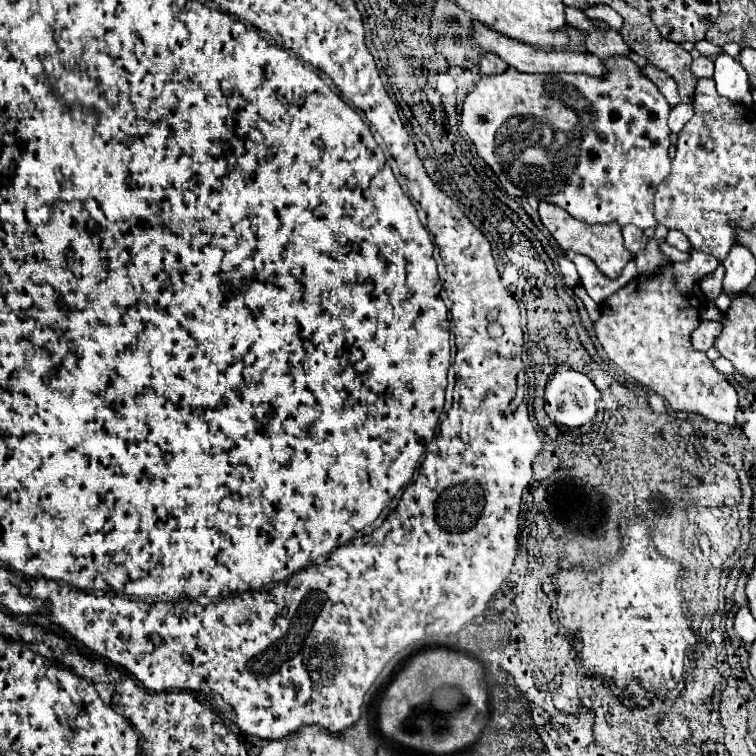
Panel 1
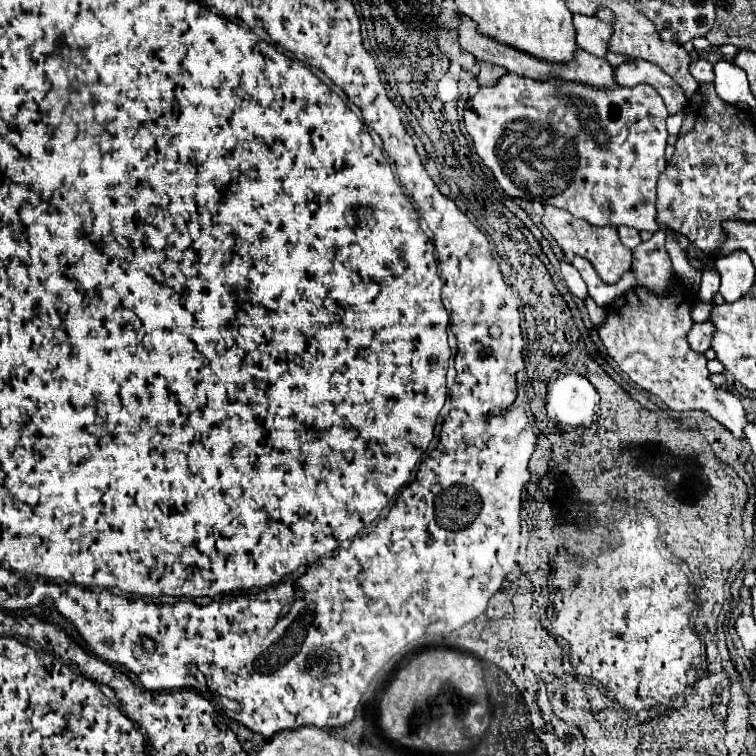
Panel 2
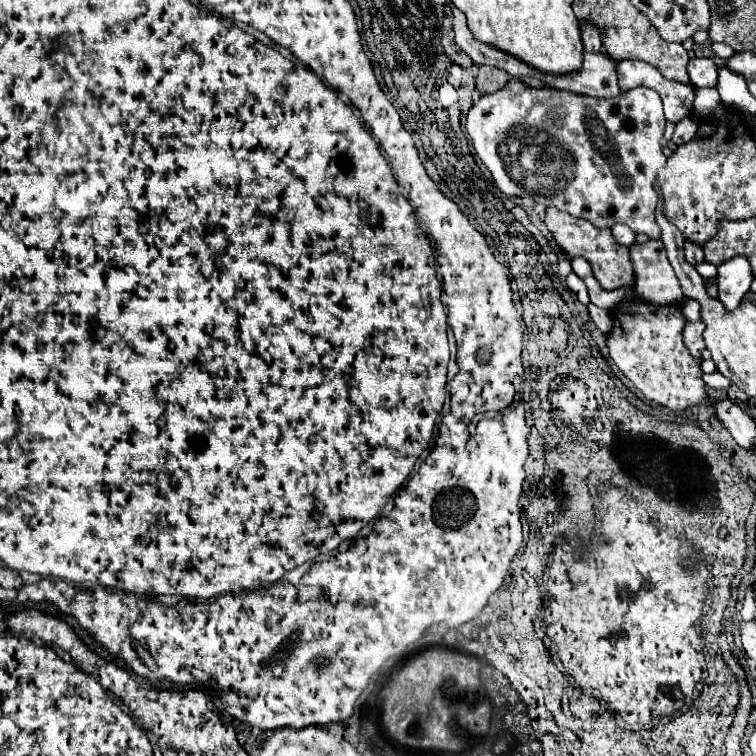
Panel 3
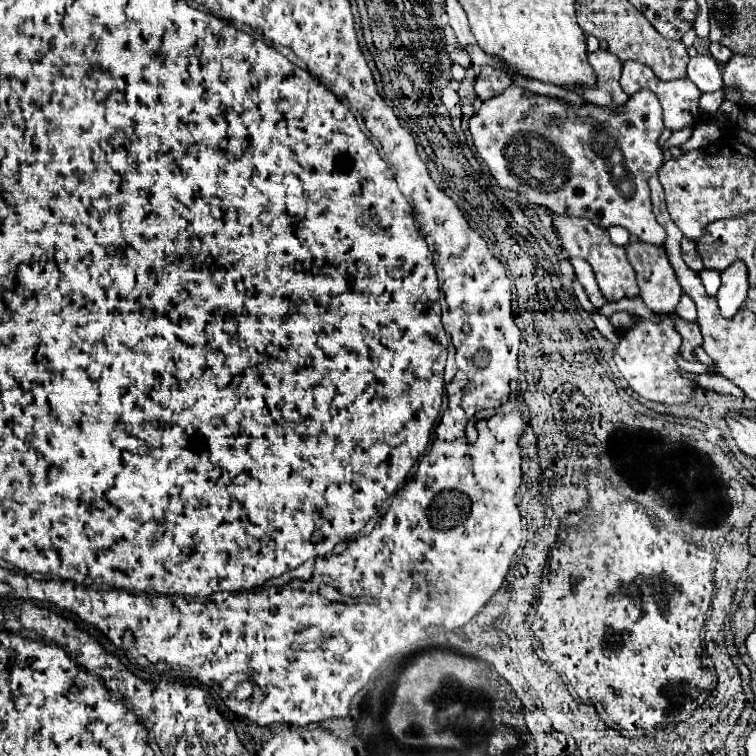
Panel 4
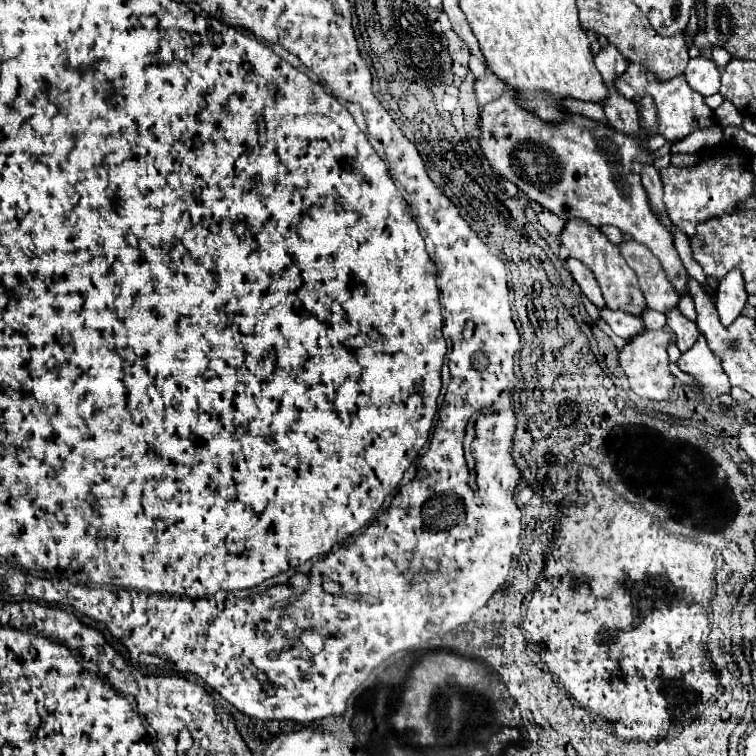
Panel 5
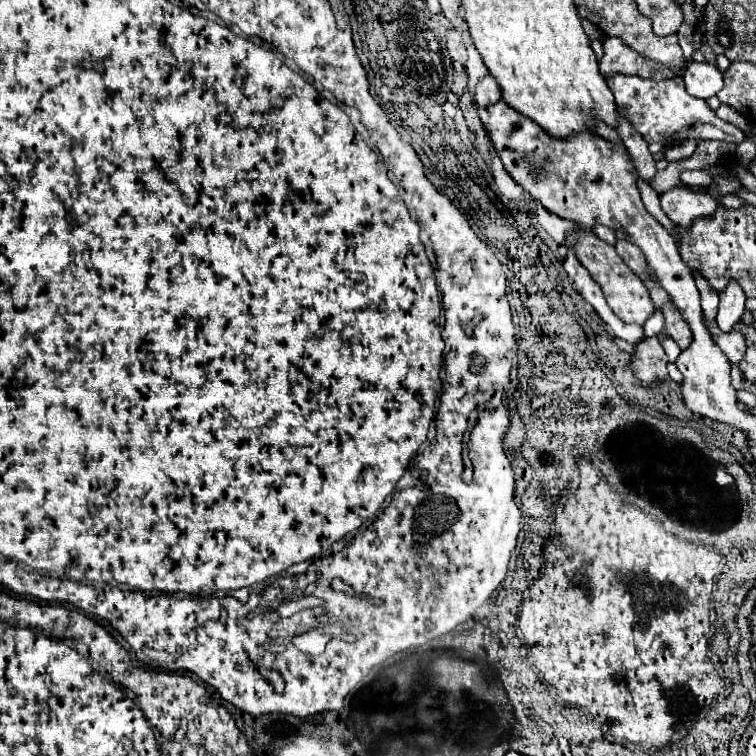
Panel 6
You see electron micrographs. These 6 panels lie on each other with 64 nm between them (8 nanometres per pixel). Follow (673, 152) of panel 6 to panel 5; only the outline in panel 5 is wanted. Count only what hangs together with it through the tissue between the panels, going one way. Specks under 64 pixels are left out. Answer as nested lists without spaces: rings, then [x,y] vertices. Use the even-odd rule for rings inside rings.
[[[712,126],[712,130],[696,130],[688,138],[676,142],[672,146],[672,152],[682,152],[682,154],[698,154],[706,146],[714,146],[722,142],[724,134],[720,134],[720,126]]]

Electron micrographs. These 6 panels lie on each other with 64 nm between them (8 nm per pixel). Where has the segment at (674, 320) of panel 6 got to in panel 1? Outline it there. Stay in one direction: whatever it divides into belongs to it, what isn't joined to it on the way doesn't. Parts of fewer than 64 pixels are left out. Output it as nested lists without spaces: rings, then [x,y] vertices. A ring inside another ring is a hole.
[[[702,320],[702,324],[692,332],[692,346],[696,350],[706,352],[710,346],[714,346],[714,340],[720,334],[720,322],[710,322],[710,320]]]

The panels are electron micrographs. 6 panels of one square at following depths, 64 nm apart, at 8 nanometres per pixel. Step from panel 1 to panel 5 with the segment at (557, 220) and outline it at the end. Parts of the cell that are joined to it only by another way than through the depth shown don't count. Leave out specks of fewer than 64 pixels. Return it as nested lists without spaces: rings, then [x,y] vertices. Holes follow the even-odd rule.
[[[582,218],[566,220],[560,240],[562,240],[562,246],[568,248],[570,258],[578,258],[580,262],[584,262],[594,272],[594,276],[596,276],[596,280],[598,280],[598,284],[602,288],[602,294],[604,294],[604,300],[606,300],[608,308],[624,310],[624,312],[630,312],[634,316],[642,314],[642,310],[646,306],[644,294],[638,288],[638,278],[636,278],[634,270],[624,262],[618,246],[608,242],[608,238],[598,228],[592,228]]]

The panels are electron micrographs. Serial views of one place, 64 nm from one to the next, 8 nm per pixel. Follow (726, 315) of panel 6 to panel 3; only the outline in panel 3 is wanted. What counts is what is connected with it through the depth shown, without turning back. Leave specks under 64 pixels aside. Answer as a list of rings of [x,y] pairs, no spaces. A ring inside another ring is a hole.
[[[736,256],[718,266],[718,298],[728,308],[734,310],[752,284],[752,270],[748,258]]]

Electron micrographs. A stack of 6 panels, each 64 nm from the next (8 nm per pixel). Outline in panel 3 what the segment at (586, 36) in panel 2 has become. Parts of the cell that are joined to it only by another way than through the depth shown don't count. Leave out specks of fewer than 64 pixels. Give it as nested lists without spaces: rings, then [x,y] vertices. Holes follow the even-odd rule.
[[[580,22],[580,32],[582,32],[582,44],[586,52],[600,52],[602,50],[602,36],[600,28],[592,22]]]

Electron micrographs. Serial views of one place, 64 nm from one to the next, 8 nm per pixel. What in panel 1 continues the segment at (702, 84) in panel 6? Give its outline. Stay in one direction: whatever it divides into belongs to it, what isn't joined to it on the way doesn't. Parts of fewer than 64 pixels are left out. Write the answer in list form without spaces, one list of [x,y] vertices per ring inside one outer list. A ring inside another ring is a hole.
[[[698,56],[694,62],[692,62],[692,74],[696,78],[712,78],[714,74],[714,62],[706,56]]]

